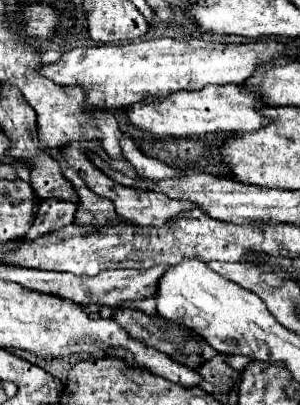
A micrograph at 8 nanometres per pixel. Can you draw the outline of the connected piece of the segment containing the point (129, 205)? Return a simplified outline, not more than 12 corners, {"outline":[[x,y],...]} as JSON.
{"outline":[[125,187],[119,215],[165,225],[183,209],[163,193]]}

